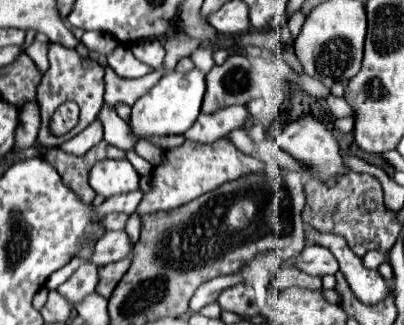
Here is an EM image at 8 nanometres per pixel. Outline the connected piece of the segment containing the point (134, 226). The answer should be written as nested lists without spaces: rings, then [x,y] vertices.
[[[131,214],[129,222],[127,222],[127,228],[125,228],[125,232],[127,232],[129,240],[131,240],[131,246],[139,240],[139,228],[141,228],[141,216],[139,214]]]

